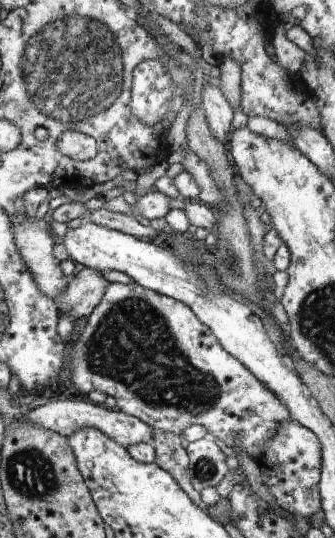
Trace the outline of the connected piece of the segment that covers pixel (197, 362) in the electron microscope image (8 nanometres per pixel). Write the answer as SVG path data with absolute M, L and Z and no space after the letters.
M111 283L106 289L106 295L103 296L102 303L95 308L94 313L84 320L83 329L77 341L73 342L71 353L69 353L69 364L71 365L71 382L73 386L80 391L81 395L88 396L90 392L98 390L108 396L112 396L116 401L116 408L127 415L136 417L143 423L146 423L153 430L160 429L164 432L171 432L175 435L182 434L192 425L200 425L205 428L207 436L220 439L228 447L247 453L253 461L259 461L262 452L266 448L268 441L275 437L278 428L288 421L292 421L290 410L282 404L282 401L261 381L255 377L241 361L236 360L226 349L218 342L218 338L213 336L213 332L199 320L194 310L186 306L183 302L158 294L153 290L142 288L141 285Z

